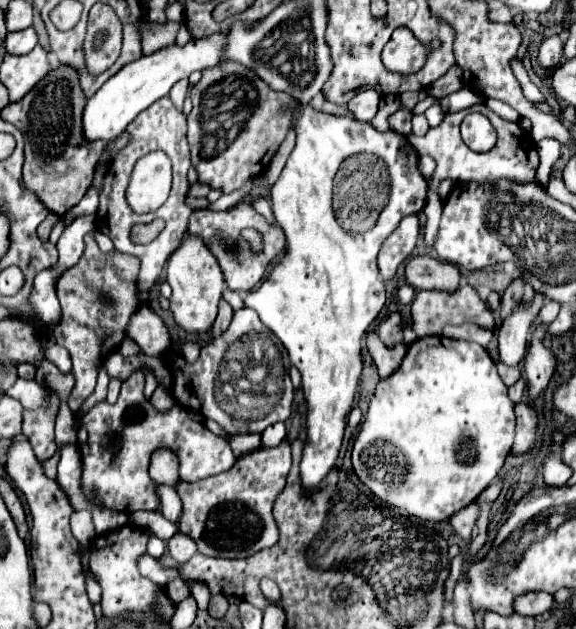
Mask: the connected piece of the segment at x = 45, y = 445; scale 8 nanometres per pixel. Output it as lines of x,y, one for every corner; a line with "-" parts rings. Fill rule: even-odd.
52,392
52,406
48,410
26,410
22,432
26,434
28,442
38,460
46,460
56,452
54,442
54,418
58,412
58,396

